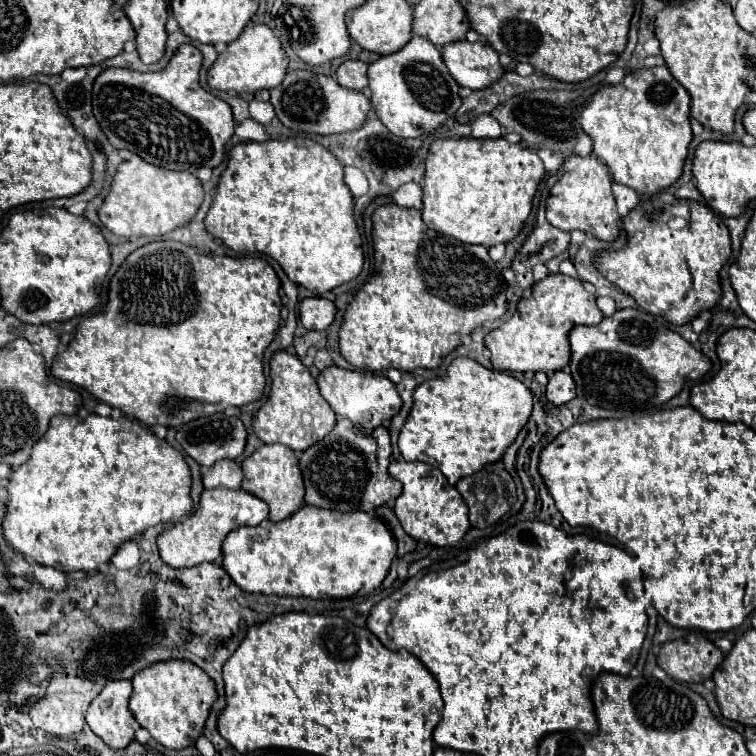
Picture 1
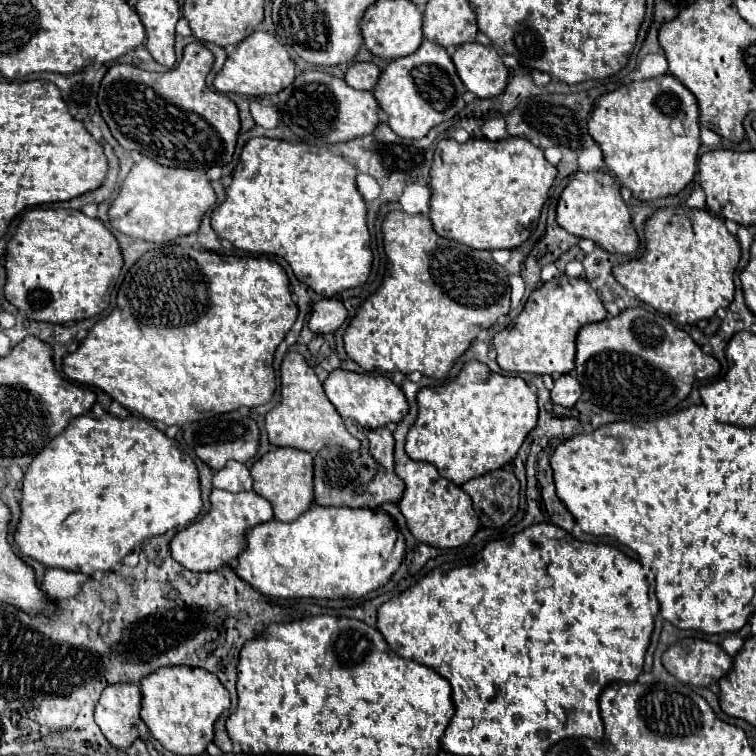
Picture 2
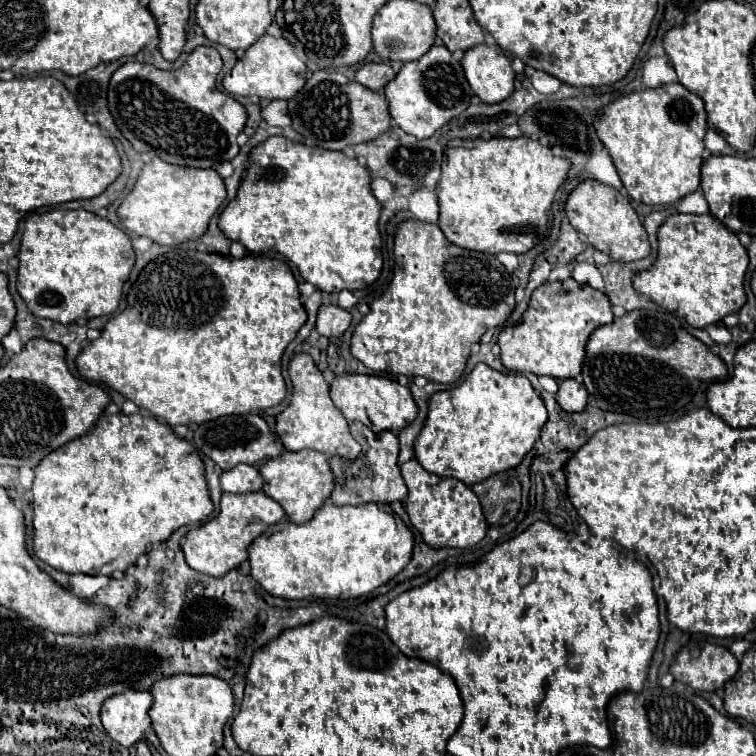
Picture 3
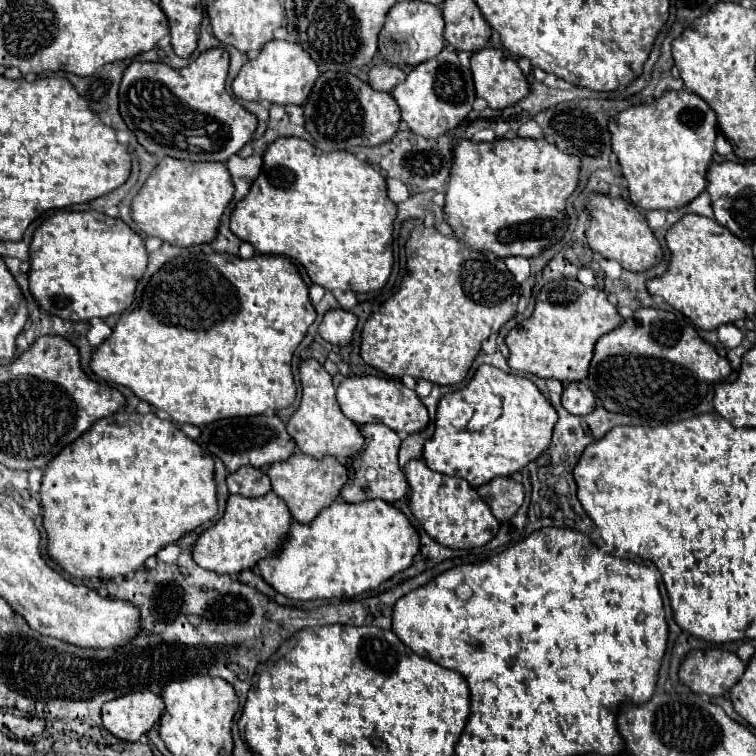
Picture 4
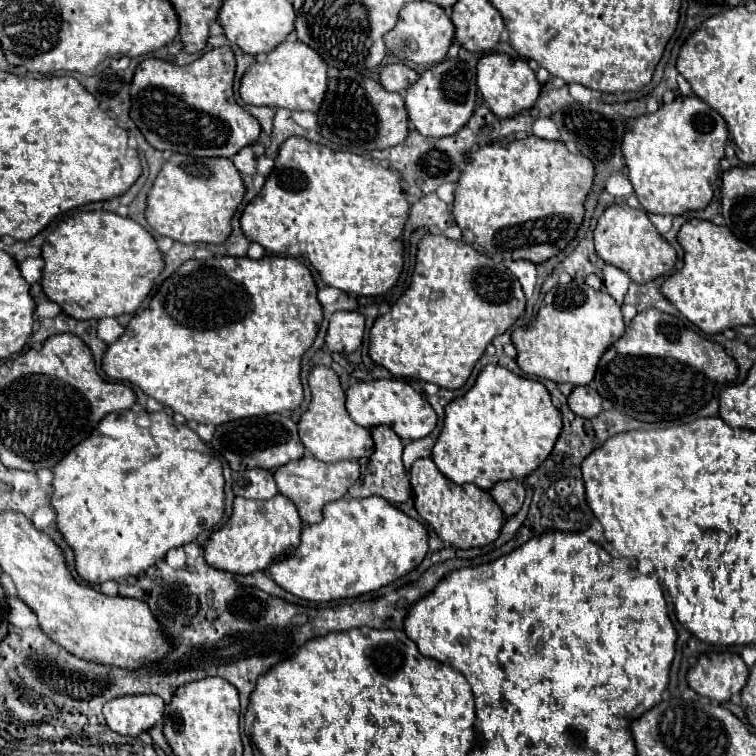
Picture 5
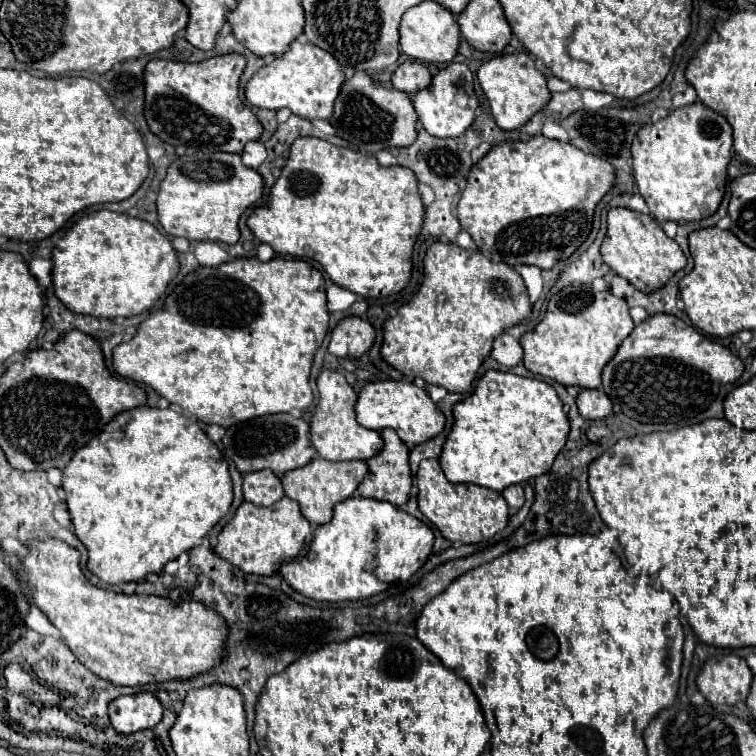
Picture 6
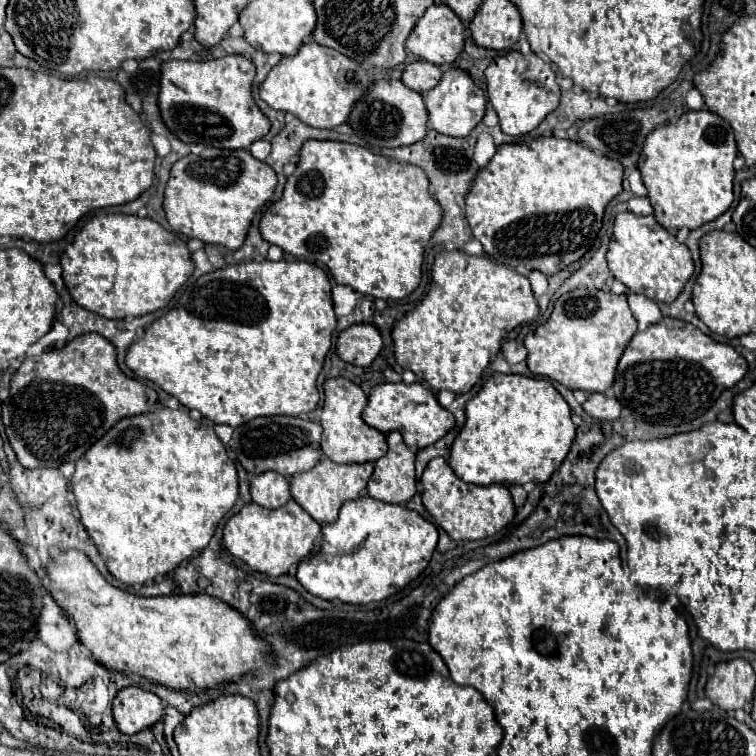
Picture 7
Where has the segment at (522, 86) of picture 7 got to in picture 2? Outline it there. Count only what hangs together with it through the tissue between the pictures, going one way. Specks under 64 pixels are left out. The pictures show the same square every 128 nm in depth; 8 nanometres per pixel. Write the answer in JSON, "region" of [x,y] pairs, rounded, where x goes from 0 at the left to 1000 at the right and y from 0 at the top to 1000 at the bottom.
{"region":[[[632,56],[611,58],[603,63],[598,79],[616,116],[632,130],[661,127],[672,114],[672,90],[653,61],[638,61]]]}

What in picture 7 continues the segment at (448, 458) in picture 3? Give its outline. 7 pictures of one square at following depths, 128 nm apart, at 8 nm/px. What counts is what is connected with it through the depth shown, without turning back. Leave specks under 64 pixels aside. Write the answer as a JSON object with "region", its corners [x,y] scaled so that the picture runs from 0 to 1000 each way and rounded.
{"region":[[[651,495],[638,516],[616,534],[616,561],[598,587],[595,616],[603,630],[619,640],[696,640],[722,638],[730,624],[746,611],[757,582],[762,579],[762,563],[751,532],[725,503],[709,503],[685,495]]]}

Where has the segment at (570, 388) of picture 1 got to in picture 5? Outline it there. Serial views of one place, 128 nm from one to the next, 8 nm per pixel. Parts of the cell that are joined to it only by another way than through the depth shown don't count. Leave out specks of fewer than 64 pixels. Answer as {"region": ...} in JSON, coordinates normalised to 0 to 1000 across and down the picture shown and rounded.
{"region":[[[762,511],[751,524],[751,537],[759,548],[783,553],[796,545],[796,524],[783,511]]]}

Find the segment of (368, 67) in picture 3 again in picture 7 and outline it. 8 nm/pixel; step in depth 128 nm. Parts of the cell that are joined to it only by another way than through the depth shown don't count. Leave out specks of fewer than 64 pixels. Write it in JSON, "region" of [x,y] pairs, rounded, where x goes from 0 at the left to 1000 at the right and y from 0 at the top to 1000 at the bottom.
{"region":[[[550,79],[540,85],[532,98],[532,108],[550,122],[571,119],[582,108],[582,103],[585,103],[585,93],[563,79]]]}

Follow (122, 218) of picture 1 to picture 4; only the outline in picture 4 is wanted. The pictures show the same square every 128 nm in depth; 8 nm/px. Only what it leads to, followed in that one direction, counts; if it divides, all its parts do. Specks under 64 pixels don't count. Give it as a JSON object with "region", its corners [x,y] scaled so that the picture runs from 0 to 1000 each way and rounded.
{"region":[[[220,206],[217,212],[212,212],[193,243],[185,249],[183,259],[175,265],[175,288],[193,312],[214,315],[217,320],[225,320],[230,325],[257,325],[280,320],[286,317],[286,302],[291,299],[294,283],[302,275],[310,251],[312,249],[307,233],[296,214],[251,214]]]}

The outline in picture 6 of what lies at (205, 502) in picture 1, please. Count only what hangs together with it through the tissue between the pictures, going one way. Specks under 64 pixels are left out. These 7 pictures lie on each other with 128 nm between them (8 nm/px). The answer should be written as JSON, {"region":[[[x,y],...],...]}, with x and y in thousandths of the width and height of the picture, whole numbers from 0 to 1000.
{"region":[[[373,659],[362,669],[336,669],[333,664],[320,664],[310,685],[288,706],[286,730],[315,749],[323,757],[341,762],[360,762],[370,754],[370,746],[389,741],[405,730],[413,717],[413,693],[399,683],[394,667],[384,659]]]}

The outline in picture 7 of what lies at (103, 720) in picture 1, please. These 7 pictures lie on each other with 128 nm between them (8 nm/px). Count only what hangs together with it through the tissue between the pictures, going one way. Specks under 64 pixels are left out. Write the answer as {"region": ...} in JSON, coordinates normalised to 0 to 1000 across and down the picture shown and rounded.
{"region":[[[169,907],[159,913],[151,923],[148,939],[151,939],[153,960],[164,971],[180,971],[190,963],[198,963],[217,944],[214,926],[206,918],[180,907]]]}

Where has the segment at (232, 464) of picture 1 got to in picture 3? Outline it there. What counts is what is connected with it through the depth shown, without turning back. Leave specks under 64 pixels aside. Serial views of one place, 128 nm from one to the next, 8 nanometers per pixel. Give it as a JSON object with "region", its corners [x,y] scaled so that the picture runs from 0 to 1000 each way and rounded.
{"region":[[[315,614],[291,630],[296,651],[339,651],[347,648],[347,630],[331,614]]]}

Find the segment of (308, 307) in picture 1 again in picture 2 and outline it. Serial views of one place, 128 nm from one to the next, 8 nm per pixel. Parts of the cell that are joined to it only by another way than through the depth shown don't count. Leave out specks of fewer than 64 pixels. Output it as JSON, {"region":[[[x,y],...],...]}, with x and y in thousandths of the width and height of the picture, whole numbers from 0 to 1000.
{"region":[[[431,394],[431,397],[423,397],[415,402],[407,431],[418,442],[421,439],[439,442],[458,426],[458,421],[460,421],[460,410],[455,407],[455,402],[450,397]]]}

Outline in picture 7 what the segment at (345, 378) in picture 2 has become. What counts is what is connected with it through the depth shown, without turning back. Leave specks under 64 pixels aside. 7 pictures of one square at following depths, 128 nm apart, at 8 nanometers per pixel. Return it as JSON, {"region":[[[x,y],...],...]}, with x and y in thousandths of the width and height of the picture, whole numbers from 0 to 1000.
{"region":[[[511,505],[511,508],[495,511],[495,516],[487,526],[487,537],[479,545],[479,553],[487,563],[492,563],[508,574],[513,574],[519,569],[529,571],[534,577],[534,585],[545,595],[558,595],[563,590],[571,590],[577,582],[582,582],[587,574],[593,574],[593,569],[603,561],[601,548],[593,545],[590,540],[585,540],[582,532],[577,529],[574,519],[566,516],[556,505],[548,505],[548,508]]]}

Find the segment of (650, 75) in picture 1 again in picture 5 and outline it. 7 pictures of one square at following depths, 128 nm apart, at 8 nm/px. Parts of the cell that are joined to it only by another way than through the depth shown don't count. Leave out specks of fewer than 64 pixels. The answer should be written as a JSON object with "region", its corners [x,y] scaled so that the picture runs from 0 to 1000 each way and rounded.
{"region":[[[894,127],[892,135],[876,138],[870,148],[839,156],[831,161],[831,172],[825,177],[823,201],[828,220],[833,225],[831,235],[844,257],[849,275],[860,283],[907,283],[931,278],[950,251],[950,230],[952,230],[952,212],[958,209],[958,196],[963,188],[963,169],[958,156],[942,146],[934,135],[923,127]]]}

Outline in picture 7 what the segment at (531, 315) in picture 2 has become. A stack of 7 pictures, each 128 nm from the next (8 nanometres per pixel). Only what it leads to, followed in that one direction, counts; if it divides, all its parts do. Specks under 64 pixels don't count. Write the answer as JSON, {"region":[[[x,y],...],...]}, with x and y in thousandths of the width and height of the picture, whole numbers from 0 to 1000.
{"region":[[[788,381],[759,384],[743,389],[733,402],[728,423],[693,447],[698,460],[696,479],[704,495],[735,503],[754,516],[802,519],[815,497],[815,481],[841,437],[844,426],[831,407],[828,392],[799,389]]]}

